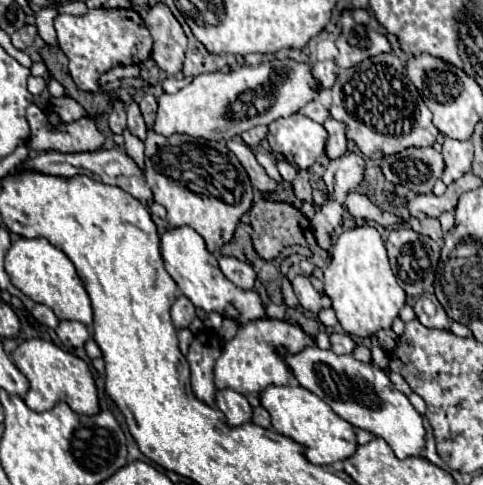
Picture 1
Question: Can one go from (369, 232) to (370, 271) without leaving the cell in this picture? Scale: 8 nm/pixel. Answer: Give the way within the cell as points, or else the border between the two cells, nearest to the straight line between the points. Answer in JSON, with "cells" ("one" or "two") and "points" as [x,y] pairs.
{"cells":"one","points":[[368,252]]}

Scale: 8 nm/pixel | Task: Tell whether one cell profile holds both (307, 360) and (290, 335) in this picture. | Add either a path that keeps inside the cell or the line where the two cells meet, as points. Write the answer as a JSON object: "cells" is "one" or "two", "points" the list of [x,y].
{"cells":"two","points":[[297,384],[292,370],[278,351],[283,348],[289,354],[297,355],[308,347],[317,347]]}

